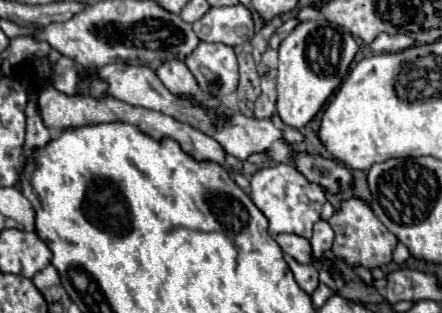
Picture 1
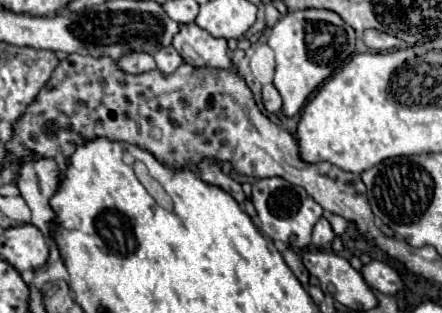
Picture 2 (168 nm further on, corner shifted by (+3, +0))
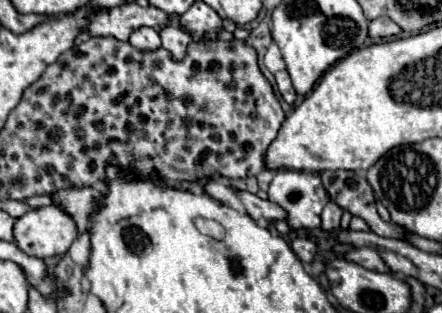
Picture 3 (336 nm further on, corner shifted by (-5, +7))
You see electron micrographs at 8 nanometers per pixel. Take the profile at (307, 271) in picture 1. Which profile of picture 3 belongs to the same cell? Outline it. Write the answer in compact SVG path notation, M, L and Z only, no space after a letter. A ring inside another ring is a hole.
M294 238L290 246L292 246L294 254L296 254L304 264L310 264L310 262L312 262L312 258L314 258L314 254L316 254L316 244L314 244L312 240L308 240L308 238Z

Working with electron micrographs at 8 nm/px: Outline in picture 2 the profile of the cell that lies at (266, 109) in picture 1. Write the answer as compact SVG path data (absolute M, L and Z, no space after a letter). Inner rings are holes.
M264 85L262 87L262 105L266 107L268 113L278 113L280 111L282 99L280 99L280 93L276 91L274 85Z

